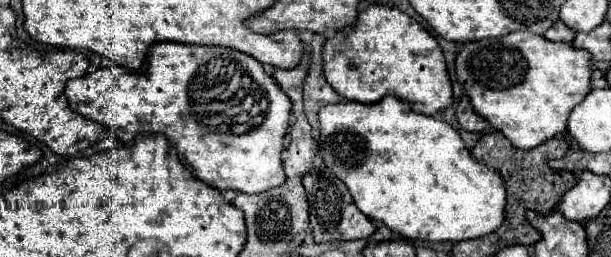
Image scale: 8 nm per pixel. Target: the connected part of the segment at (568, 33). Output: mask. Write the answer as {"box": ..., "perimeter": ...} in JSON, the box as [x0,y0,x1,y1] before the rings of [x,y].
{"box":[545,20,575,44],"perimeter":[[[559,20],[555,26],[551,26],[551,30],[547,30],[545,38],[547,38],[547,40],[555,40],[555,42],[567,42],[567,44],[571,44],[573,38],[575,38],[575,30],[571,30],[569,26],[565,26],[565,24]]]}

